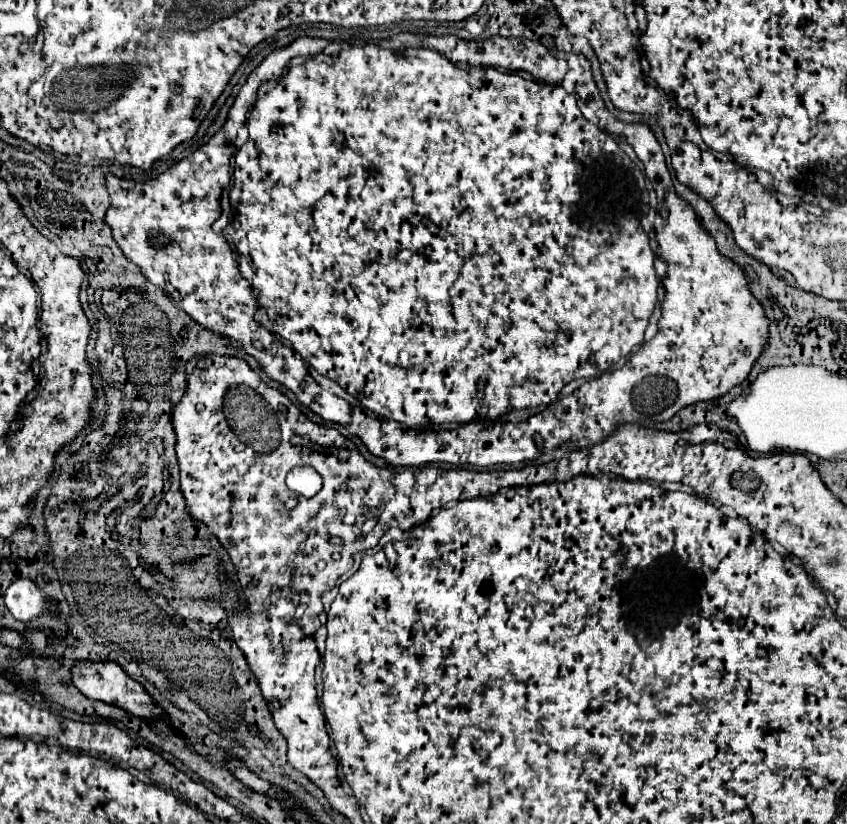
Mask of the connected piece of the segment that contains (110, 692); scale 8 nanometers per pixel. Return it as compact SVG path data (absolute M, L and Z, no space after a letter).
M86 661L86 663L78 663L72 669L72 681L74 685L80 689L80 693L84 693L88 699L98 699L116 707L126 709L132 715L138 717L158 717L162 715L162 709L152 701L152 697L146 695L144 687L136 681L132 681L118 663L114 661L106 661L106 663L96 663L96 661Z

